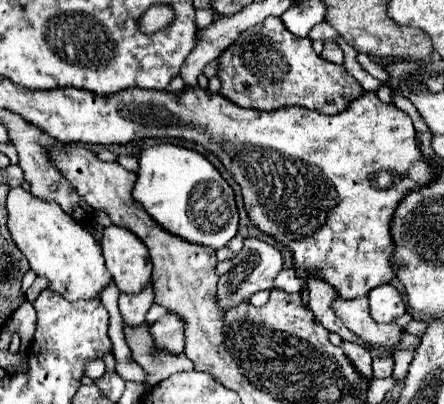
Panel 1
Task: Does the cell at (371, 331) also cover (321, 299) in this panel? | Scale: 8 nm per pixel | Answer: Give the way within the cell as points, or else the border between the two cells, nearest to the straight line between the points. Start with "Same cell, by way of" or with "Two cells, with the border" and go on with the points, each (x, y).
Two cells, with the border (338, 297), (332, 303), (332, 311), (336, 312), (336, 315), (343, 321), (343, 324), (351, 332), (354, 332), (355, 336), (370, 344), (373, 351)

